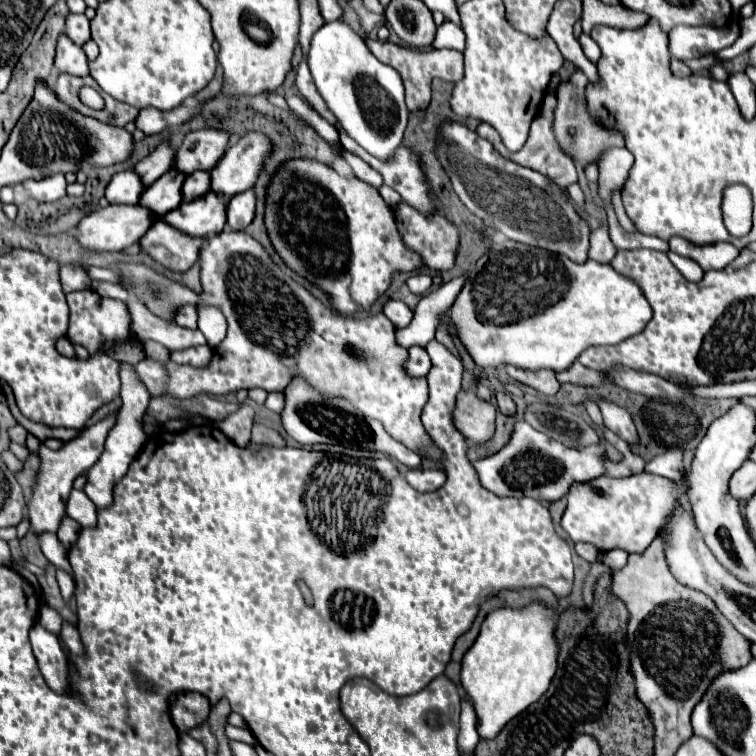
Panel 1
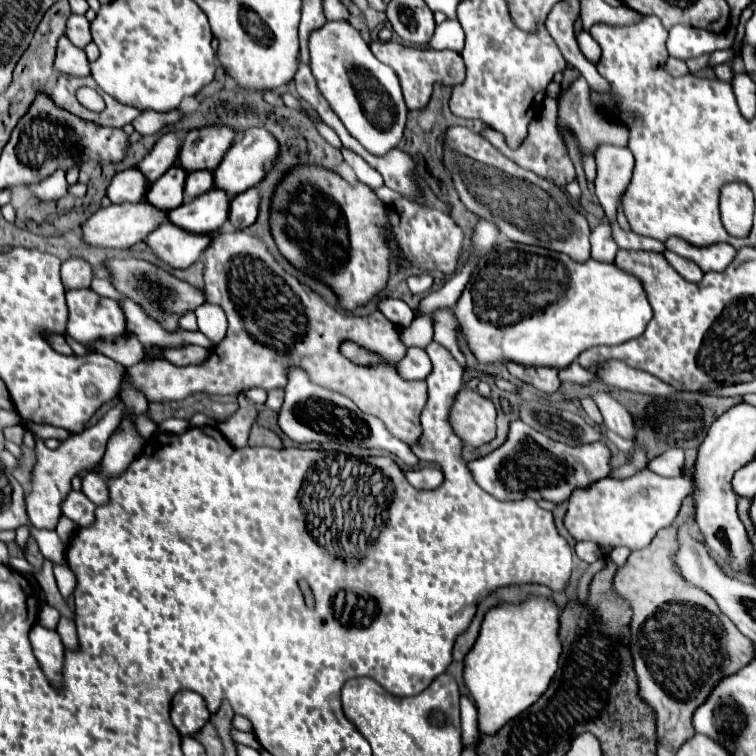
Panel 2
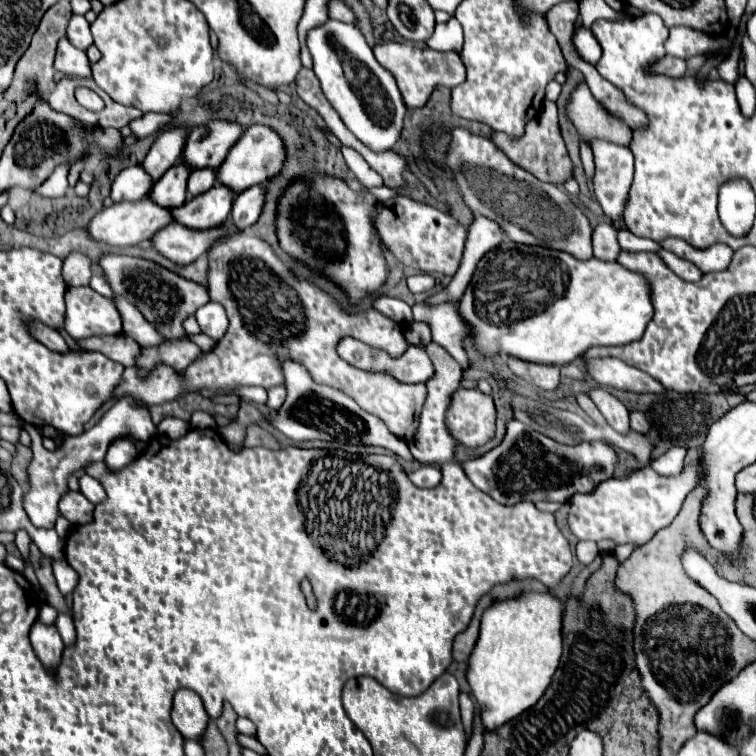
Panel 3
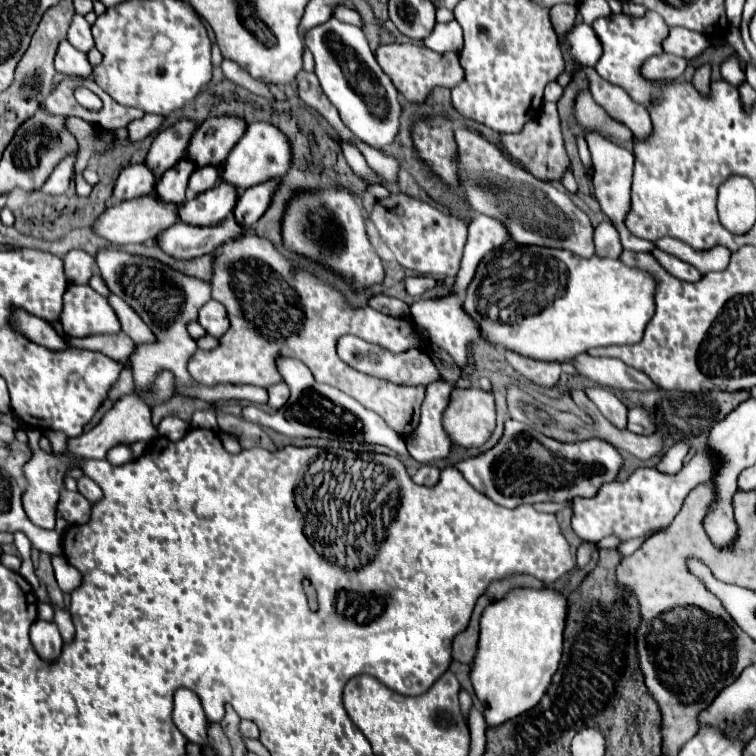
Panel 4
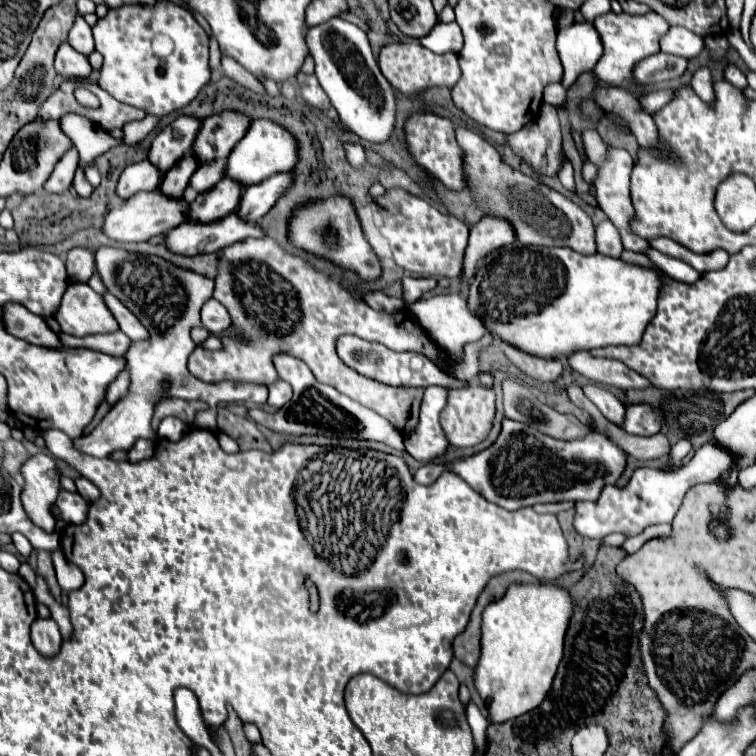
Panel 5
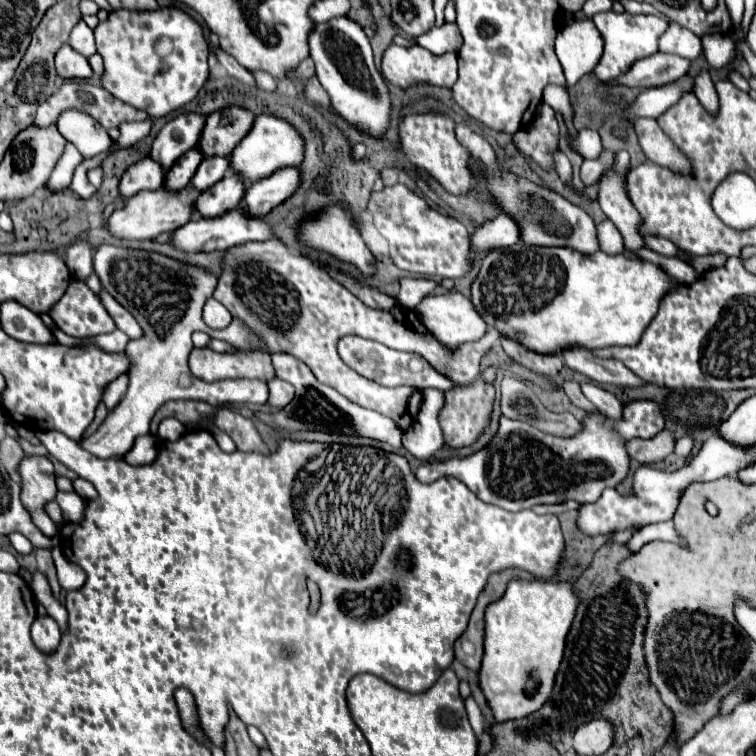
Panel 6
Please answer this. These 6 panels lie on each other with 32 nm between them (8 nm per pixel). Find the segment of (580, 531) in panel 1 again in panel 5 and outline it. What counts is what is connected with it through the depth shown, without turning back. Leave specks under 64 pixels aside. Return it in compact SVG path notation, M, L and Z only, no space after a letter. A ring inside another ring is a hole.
M716 442L704 444L694 458L684 464L676 472L664 472L656 468L638 468L634 470L630 482L626 486L608 484L602 488L596 502L592 500L578 500L576 502L576 516L574 516L574 528L580 536L600 540L608 534L624 534L626 538L642 534L648 526L656 524L670 524L686 496L686 492L700 484L700 482L714 482L718 476L726 474L732 466L732 456L724 448L720 448Z

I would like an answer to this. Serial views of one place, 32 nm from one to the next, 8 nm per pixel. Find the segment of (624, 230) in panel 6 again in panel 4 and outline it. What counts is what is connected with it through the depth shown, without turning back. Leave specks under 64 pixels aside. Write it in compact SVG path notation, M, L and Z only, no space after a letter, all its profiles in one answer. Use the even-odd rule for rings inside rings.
M586 134L586 142L588 148L592 152L592 162L594 162L594 196L602 206L602 212L612 220L612 224L616 226L618 234L620 234L620 242L624 250L632 250L632 252L650 252L650 240L632 236L632 232L628 232L626 224L624 224L624 216L626 210L630 208L630 184L632 184L632 170L634 170L634 156L630 150L616 146L614 142L598 136L598 134Z

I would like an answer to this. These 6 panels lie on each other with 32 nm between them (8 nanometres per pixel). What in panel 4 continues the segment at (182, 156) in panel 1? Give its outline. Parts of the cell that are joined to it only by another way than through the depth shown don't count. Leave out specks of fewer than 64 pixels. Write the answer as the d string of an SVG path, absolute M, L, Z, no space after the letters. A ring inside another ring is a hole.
M210 118L194 130L186 150L186 158L198 168L220 166L244 132L246 124L242 120Z

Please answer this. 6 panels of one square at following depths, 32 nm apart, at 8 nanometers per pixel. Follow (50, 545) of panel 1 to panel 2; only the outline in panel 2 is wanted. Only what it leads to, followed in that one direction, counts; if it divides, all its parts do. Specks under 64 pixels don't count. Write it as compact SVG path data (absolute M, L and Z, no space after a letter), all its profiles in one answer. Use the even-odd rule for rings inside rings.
M30 526L30 532L36 538L36 542L40 546L40 552L44 554L46 560L50 560L54 564L60 564L60 566L68 566L68 562L66 562L66 546L62 542L58 544L56 532L50 532L50 530L34 530L32 526Z

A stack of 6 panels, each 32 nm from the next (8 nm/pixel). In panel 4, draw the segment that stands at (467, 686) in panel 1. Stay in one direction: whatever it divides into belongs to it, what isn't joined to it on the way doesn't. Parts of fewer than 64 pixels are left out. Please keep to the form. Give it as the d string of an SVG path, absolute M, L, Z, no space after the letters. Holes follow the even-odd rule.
M518 588L512 596L492 602L484 610L470 682L476 698L484 704L484 720L488 726L494 728L516 718L518 714L534 708L546 694L562 656L564 616L566 596L552 588Z

